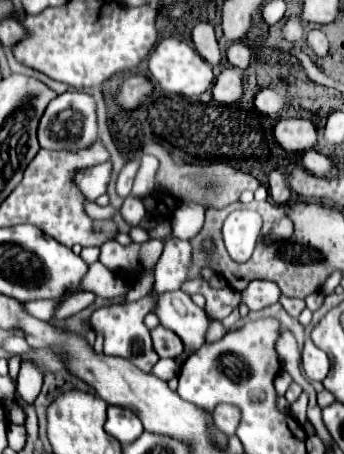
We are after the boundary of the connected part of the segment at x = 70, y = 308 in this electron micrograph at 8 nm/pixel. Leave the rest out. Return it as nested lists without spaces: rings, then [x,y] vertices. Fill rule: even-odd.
[[[92,292],[74,294],[74,296],[70,296],[70,298],[56,310],[56,318],[62,320],[62,318],[68,318],[68,316],[72,316],[72,314],[78,314],[80,310],[88,308],[94,300],[96,300],[96,296],[92,296]]]

